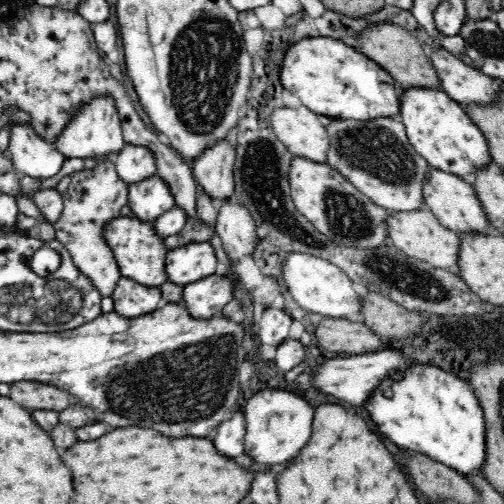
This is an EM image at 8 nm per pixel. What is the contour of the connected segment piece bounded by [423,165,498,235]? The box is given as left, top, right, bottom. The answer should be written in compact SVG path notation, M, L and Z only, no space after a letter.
M430 165L427 180L423 187L423 196L425 208L437 217L441 225L450 230L459 234L479 232L480 234L492 235L498 233L493 228L492 223L488 222L484 207L482 207L480 199L476 196L476 191L474 191L470 181L461 179L455 174L438 170Z

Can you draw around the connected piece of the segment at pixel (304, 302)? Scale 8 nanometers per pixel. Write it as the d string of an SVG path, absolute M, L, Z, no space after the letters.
M300 252L290 254L284 258L283 279L294 300L308 315L315 317L319 314L324 317L344 318L364 323L360 311L360 297L352 288L350 277L340 270L339 266L328 262L328 258L324 260Z

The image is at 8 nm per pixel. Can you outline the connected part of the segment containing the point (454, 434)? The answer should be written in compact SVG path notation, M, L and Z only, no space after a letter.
M417 361L412 364L412 366L408 366L404 372L396 372L396 374L392 374L392 376L388 376L388 378L384 378L382 380L384 384L382 386L378 386L374 392L372 392L372 396L368 398L368 402L366 402L366 410L370 412L370 416L372 416L372 420L376 422L376 426L378 426L378 430L382 432L382 434L386 434L394 444L398 444L398 446L402 446L402 448L408 448L410 452L414 453L422 453L425 454L425 457L430 458L432 461L445 464L449 466L452 470L466 476L474 476L474 474L481 474L483 472L484 462L486 460L486 437L485 437L485 422L484 422L484 413L480 403L478 402L478 397L474 394L470 384L468 381L457 377L456 375L444 371L442 368L432 365L432 364L422 364Z

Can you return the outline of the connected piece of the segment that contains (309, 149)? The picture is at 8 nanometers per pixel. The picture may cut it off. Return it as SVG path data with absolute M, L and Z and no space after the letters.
M300 105L272 110L270 125L276 138L296 156L312 162L328 160L328 131L317 114Z

